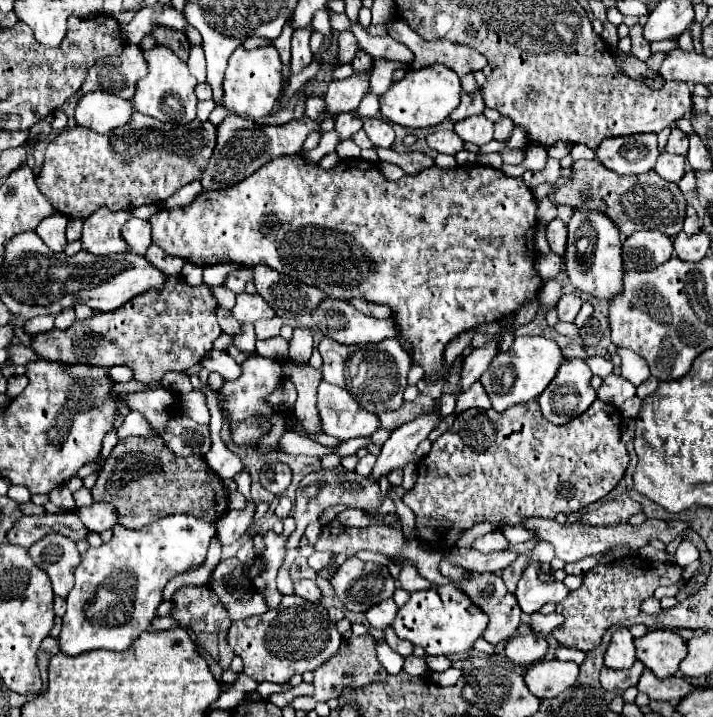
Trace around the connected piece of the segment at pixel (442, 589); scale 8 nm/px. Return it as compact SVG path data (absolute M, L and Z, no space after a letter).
M446 583L428 591L412 593L410 601L398 611L392 627L400 639L424 647L428 655L454 655L474 647L474 641L480 639L488 627L488 615L476 603L472 603L472 599L460 587Z

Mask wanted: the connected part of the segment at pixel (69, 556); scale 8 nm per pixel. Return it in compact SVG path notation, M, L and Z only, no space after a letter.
M60 533L44 537L28 549L32 561L44 569L52 581L52 589L58 597L66 597L74 587L74 569L78 567L80 553L76 543Z

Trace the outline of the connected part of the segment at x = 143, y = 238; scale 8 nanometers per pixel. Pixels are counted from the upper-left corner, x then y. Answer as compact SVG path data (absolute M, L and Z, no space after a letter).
M132 217L122 227L122 237L130 245L130 251L132 253L142 253L144 255L146 249L152 245L152 227L150 227L150 221Z

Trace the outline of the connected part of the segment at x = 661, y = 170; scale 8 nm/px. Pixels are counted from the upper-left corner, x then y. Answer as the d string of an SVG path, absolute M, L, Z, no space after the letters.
M662 153L656 161L656 173L662 175L662 179L678 183L684 175L684 163L686 157L684 155L670 155L670 153Z

